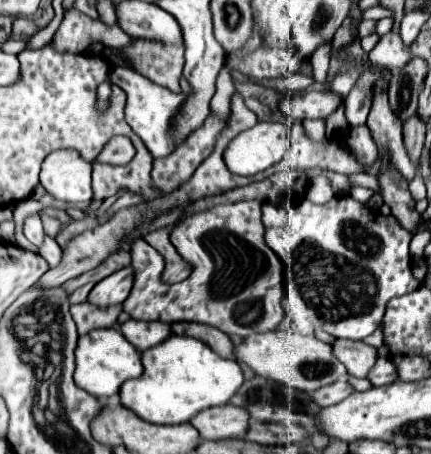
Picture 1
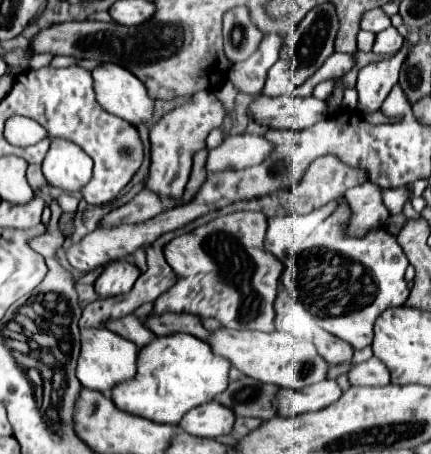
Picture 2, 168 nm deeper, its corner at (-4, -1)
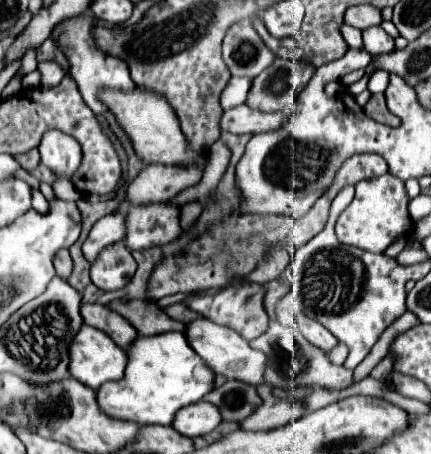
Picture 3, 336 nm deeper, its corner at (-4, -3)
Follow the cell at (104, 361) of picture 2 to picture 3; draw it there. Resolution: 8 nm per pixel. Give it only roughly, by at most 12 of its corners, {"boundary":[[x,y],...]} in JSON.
{"boundary":[[87,324],[69,348],[69,374],[97,390],[123,378],[127,354]]}

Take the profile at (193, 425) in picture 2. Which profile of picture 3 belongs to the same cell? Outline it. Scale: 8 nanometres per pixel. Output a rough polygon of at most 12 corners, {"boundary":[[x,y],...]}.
{"boundary":[[201,400],[175,414],[173,428],[203,436],[221,422],[219,410]]}

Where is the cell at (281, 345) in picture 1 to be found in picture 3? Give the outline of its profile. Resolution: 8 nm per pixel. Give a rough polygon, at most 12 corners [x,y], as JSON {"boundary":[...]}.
{"boundary":[[197,318],[185,338],[227,380],[263,384],[263,352]]}

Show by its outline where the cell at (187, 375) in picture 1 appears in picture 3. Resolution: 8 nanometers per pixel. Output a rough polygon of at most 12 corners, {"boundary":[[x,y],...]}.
{"boundary":[[181,332],[137,338],[97,390],[115,420],[171,424],[213,390]]}

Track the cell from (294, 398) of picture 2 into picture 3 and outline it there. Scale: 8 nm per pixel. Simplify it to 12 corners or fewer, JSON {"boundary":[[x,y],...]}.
{"boundary":[[257,384],[263,404],[239,422],[241,430],[267,430],[303,416],[297,400],[271,396]]}

